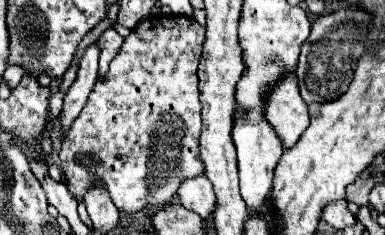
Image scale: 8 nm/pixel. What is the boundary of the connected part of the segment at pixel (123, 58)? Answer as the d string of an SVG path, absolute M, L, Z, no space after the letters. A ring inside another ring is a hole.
M151 16L131 30L119 54L111 60L107 78L97 80L93 86L85 108L71 124L59 152L69 192L77 202L83 202L83 192L87 192L95 180L103 180L103 188L107 188L113 204L127 214L135 214L143 208L173 204L179 184L203 174L199 156L201 104L197 90L197 66L203 40L205 28L187 16ZM167 136L173 136L169 146L163 144Z

